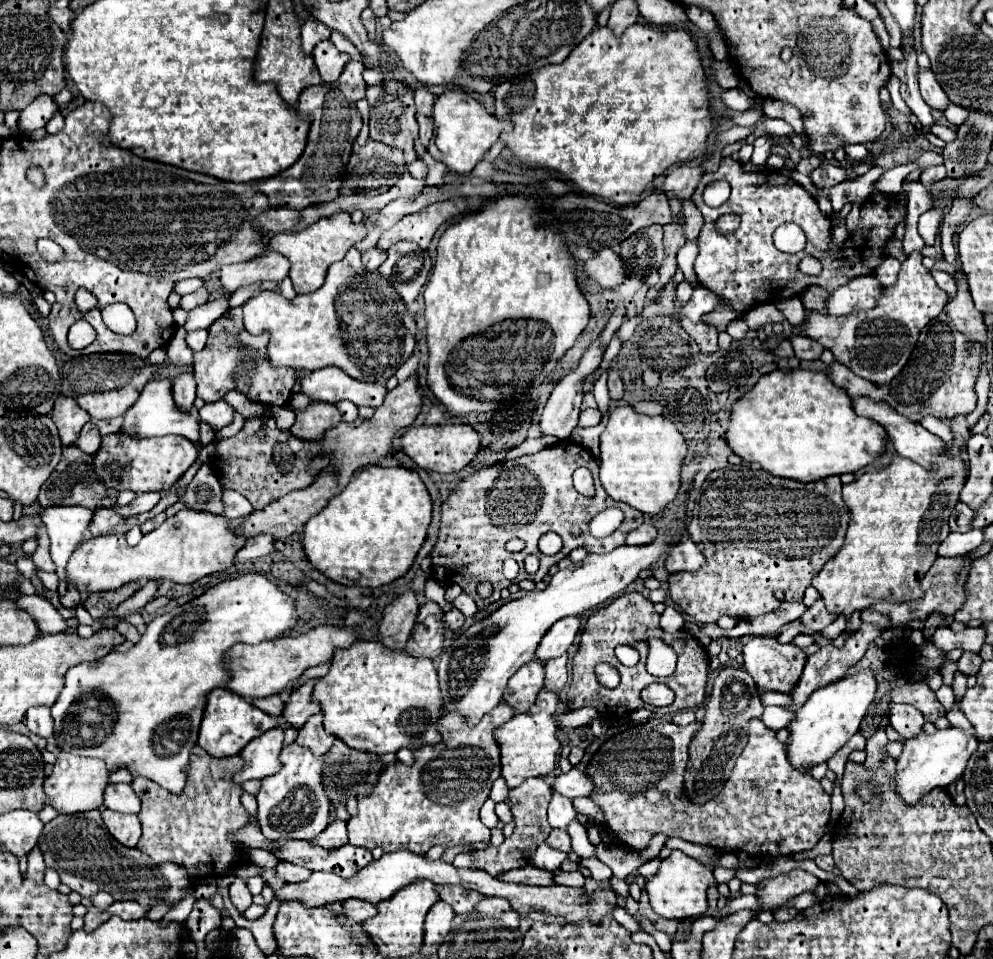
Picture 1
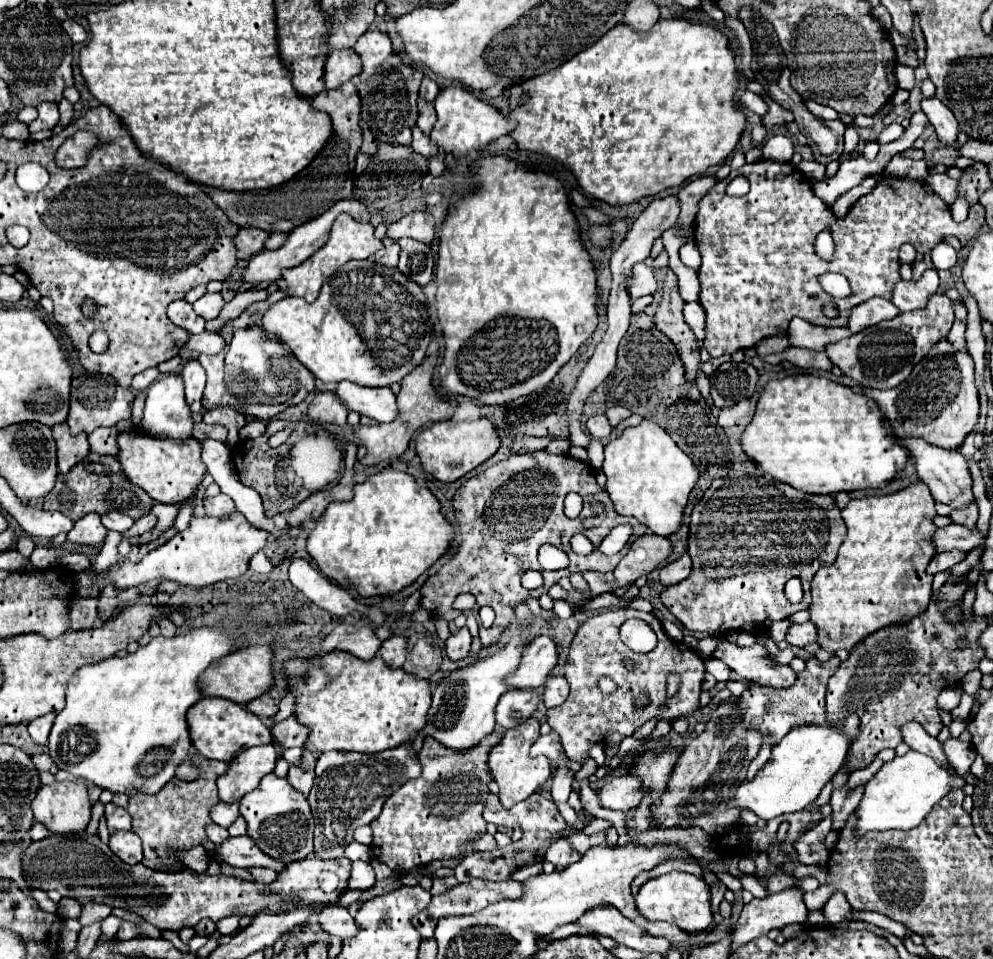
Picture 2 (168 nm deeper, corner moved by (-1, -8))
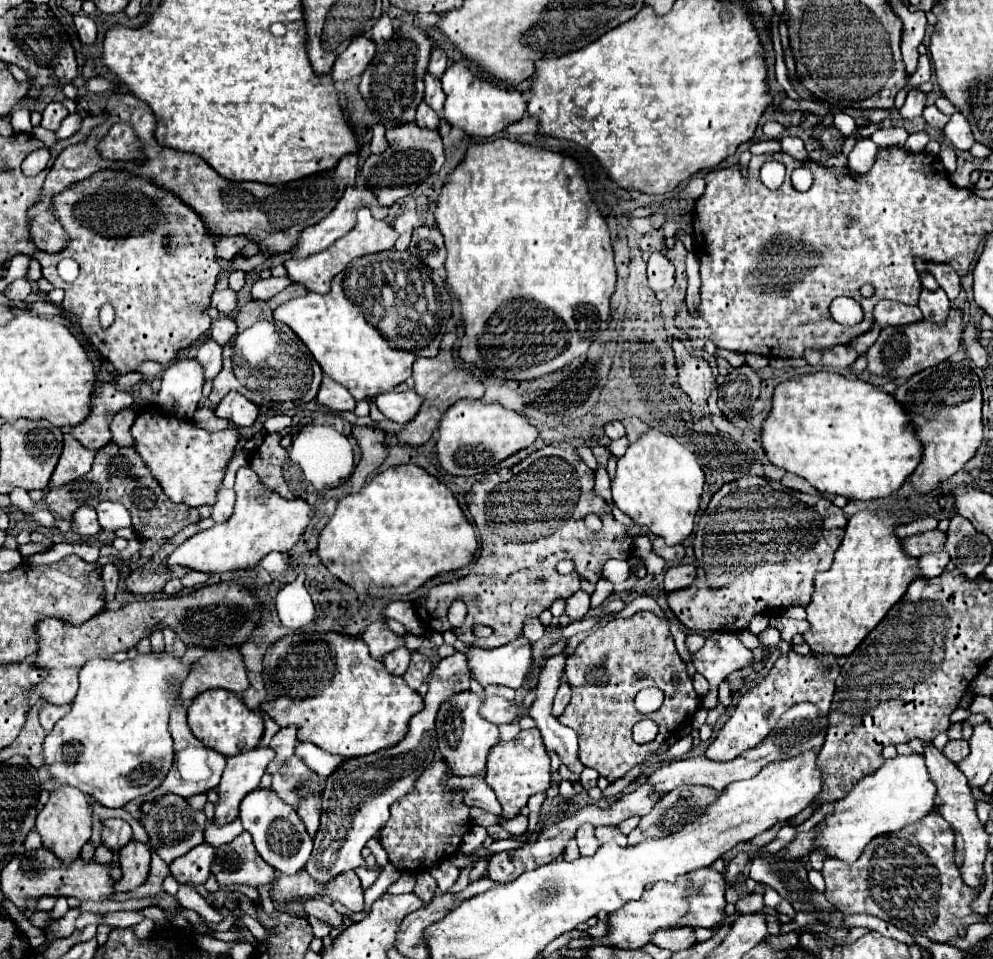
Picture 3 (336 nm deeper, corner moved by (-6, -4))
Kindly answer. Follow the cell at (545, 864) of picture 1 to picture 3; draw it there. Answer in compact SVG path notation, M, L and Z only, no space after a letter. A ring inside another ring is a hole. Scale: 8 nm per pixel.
M584 824L582 828L578 828L576 842L580 848L580 856L592 856L600 846L598 840L594 838L594 826L592 824Z

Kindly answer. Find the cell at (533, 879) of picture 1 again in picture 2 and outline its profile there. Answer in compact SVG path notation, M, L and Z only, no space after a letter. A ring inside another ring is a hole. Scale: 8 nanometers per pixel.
M471 880L467 884L459 884L451 890L447 890L441 896L433 896L429 908L425 908L425 912L413 916L413 926L421 932L423 940L433 938L433 926L437 924L437 920L445 914L473 914L479 912L481 908L487 906L487 902L497 902L501 898L519 898L523 894L523 884L515 882L515 880L505 880L505 882L487 882L487 880Z

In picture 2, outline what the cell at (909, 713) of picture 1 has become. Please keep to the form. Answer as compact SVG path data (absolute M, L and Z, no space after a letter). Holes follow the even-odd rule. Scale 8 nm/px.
M907 722L903 728L903 740L905 744L909 744L911 750L917 750L921 754L929 754L933 760L939 760L937 764L947 764L947 756L943 752L943 746L937 742L937 738L929 736L925 732L925 728L921 728L921 724L917 722Z

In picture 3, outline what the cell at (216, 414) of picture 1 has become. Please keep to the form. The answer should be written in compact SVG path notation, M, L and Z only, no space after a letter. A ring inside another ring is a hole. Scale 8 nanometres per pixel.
M238 392L226 394L214 412L218 418L226 418L236 426L252 426L260 414L258 406L250 404L250 400L244 396L238 396Z

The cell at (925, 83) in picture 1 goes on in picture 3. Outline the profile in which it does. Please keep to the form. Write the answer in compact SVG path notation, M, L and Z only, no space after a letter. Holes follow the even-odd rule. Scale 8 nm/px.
M954 112L948 120L948 124L942 128L944 138L956 148L956 150L970 150L970 146L974 144L974 136L970 132L970 126L966 122L966 118L960 112Z

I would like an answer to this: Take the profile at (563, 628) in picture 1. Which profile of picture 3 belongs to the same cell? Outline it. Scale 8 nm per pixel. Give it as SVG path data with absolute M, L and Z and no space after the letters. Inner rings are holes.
M524 636L492 650L466 646L460 640L454 648L468 654L470 670L482 686L502 684L516 690L532 672L532 644Z

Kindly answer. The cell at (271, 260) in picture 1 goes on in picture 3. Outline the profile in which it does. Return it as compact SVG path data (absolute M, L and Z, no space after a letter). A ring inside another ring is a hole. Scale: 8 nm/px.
M348 186L346 192L344 192L344 196L338 200L336 208L334 208L326 218L322 218L318 224L308 226L308 228L304 228L304 230L300 232L298 240L294 242L292 250L288 252L290 258L292 258L292 260L304 260L304 258L308 258L308 256L312 256L312 254L316 254L316 252L322 252L322 250L326 250L328 246L332 246L338 238L342 238L346 232L350 232L350 228L354 226L354 220L356 220L356 212L358 212L358 208L362 208L362 206L370 208L374 218L386 218L386 216L388 216L388 208L380 206L378 200L376 200L376 196L374 196L370 190L366 190L366 188L356 188L356 186Z

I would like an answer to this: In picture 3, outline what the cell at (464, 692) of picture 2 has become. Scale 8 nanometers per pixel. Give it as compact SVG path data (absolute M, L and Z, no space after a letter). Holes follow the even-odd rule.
M462 690L446 698L436 714L436 732L438 732L438 752L450 764L452 774L456 776L472 776L480 774L486 768L486 756L494 744L498 744L498 726L482 718L480 706L484 696Z

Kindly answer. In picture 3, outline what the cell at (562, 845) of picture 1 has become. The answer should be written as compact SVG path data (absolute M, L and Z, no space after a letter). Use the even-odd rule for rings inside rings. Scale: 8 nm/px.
M596 826L596 830L594 830L594 834L596 834L596 840L598 842L616 842L616 844L620 844L620 846L624 846L626 844L626 836L616 828L616 826Z

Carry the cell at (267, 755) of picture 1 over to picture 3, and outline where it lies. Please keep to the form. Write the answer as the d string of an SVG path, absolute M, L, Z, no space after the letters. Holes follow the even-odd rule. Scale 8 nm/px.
M258 746L228 758L226 770L218 784L220 802L216 806L216 816L214 816L216 824L232 822L238 816L238 806L242 798L260 786L260 778L274 756L276 752L272 748Z

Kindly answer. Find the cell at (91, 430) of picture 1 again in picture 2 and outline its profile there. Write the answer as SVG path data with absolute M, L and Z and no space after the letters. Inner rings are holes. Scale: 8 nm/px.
M111 426L111 428L97 428L95 432L91 432L89 434L91 452L115 456L119 452L119 448L117 448L117 434L119 434L119 430L115 426Z

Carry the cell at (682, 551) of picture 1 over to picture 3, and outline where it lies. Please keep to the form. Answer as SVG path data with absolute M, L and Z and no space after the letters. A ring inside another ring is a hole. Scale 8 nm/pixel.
M678 564L678 566L668 568L666 578L664 578L664 588L666 588L666 592L686 588L686 586L690 586L694 582L694 578L696 578L696 566Z

